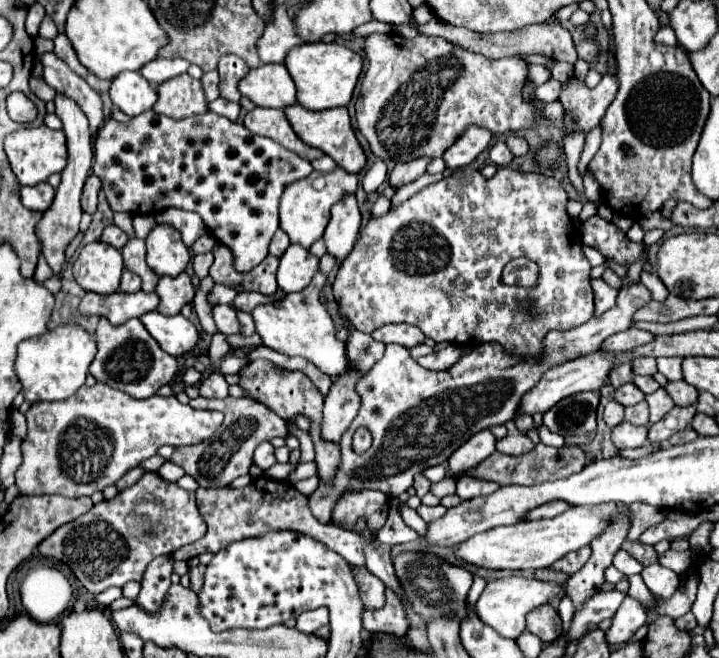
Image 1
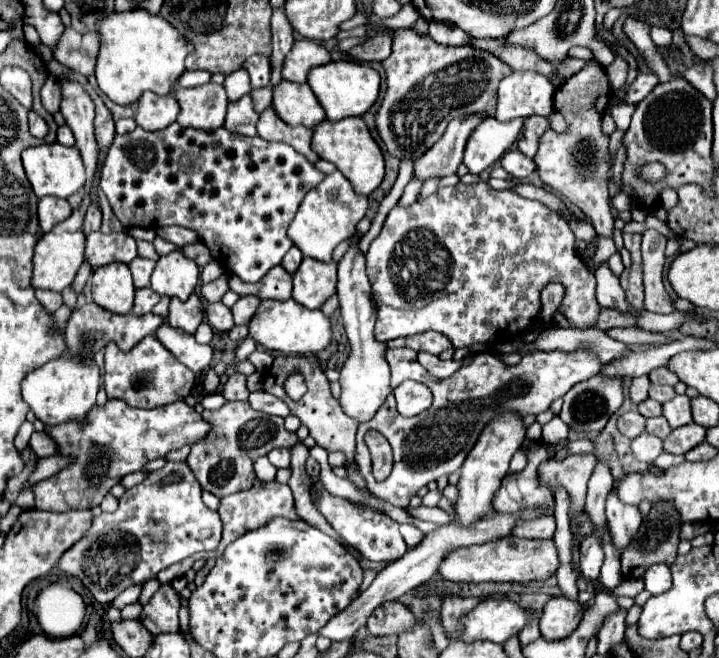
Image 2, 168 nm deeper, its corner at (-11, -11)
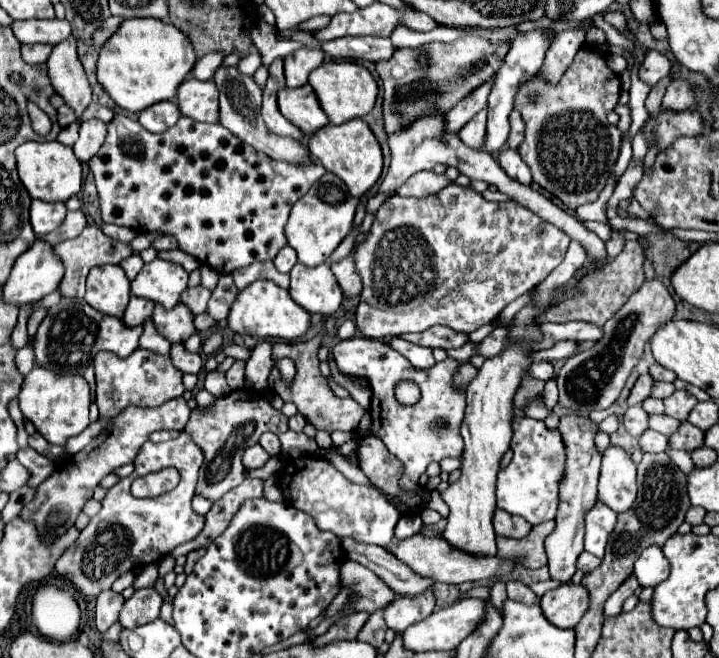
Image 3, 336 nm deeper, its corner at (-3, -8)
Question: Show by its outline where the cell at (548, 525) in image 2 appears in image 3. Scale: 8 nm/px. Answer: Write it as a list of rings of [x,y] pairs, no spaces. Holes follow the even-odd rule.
[[[495,509],[493,525],[495,525],[495,535],[513,537],[513,539],[521,539],[531,531],[531,525],[527,521],[523,521],[523,517],[509,515],[509,513],[501,511],[501,509]]]

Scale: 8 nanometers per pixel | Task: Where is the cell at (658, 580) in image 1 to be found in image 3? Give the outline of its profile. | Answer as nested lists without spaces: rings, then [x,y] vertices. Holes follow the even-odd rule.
[[[657,545],[643,549],[641,557],[635,563],[635,575],[643,587],[655,587],[669,577],[669,561]]]

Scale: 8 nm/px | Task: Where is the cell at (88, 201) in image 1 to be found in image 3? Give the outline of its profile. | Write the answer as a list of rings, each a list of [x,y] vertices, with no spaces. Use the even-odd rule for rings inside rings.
[[[69,211],[67,217],[65,217],[65,221],[55,231],[51,231],[47,235],[39,235],[37,239],[47,241],[49,245],[55,247],[59,241],[67,241],[71,237],[77,237],[83,231],[85,225],[87,225],[87,219],[85,219],[83,211]]]

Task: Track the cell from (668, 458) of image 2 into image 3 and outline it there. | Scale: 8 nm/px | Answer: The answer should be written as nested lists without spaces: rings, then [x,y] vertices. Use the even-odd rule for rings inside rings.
[[[669,449],[667,451],[669,455],[671,455],[671,459],[677,463],[677,467],[687,475],[687,473],[691,473],[693,469],[695,469],[695,463],[691,461],[691,455],[687,453],[687,451],[677,451],[677,449]]]

